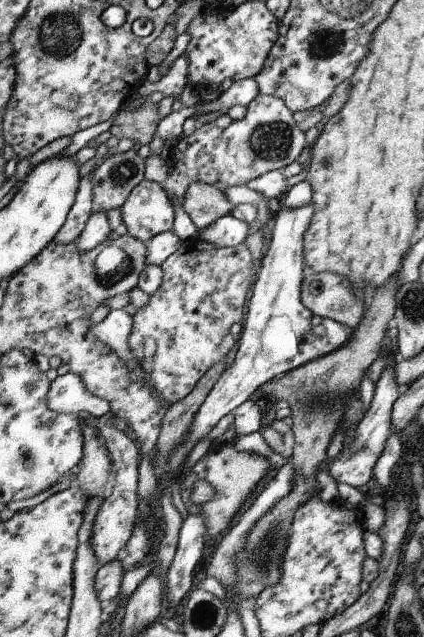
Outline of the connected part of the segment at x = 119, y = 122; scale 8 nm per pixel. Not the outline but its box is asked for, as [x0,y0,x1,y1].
[109,99,162,146]

